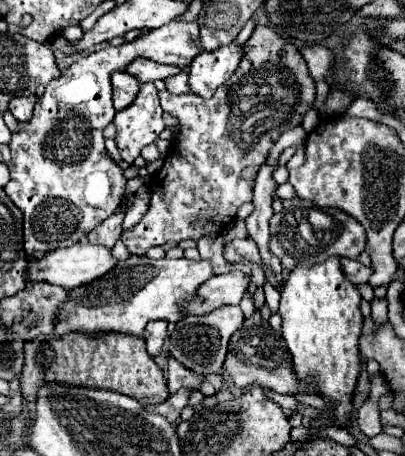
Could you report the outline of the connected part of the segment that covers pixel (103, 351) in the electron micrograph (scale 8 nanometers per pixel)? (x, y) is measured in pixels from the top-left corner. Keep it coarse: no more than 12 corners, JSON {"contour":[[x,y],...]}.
{"contour":[[68,333],[24,345],[20,391],[42,381],[168,399],[140,337]]}

